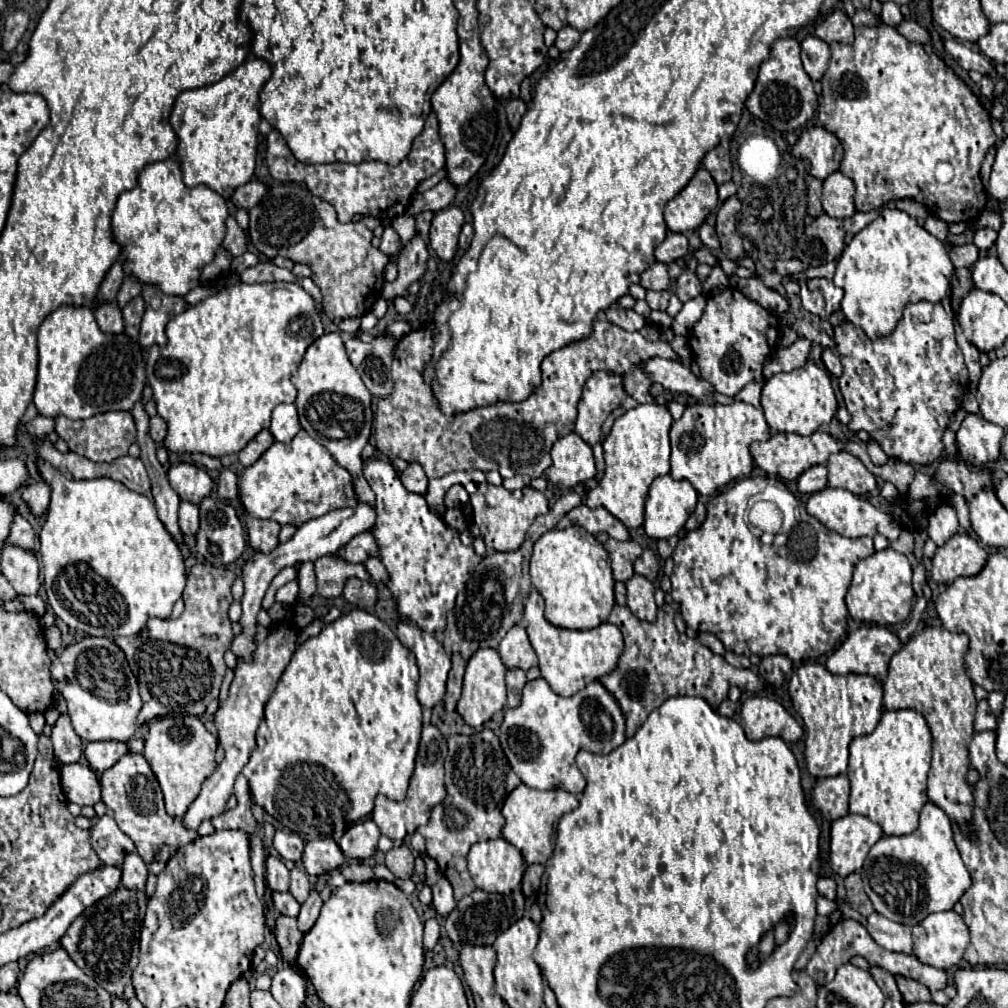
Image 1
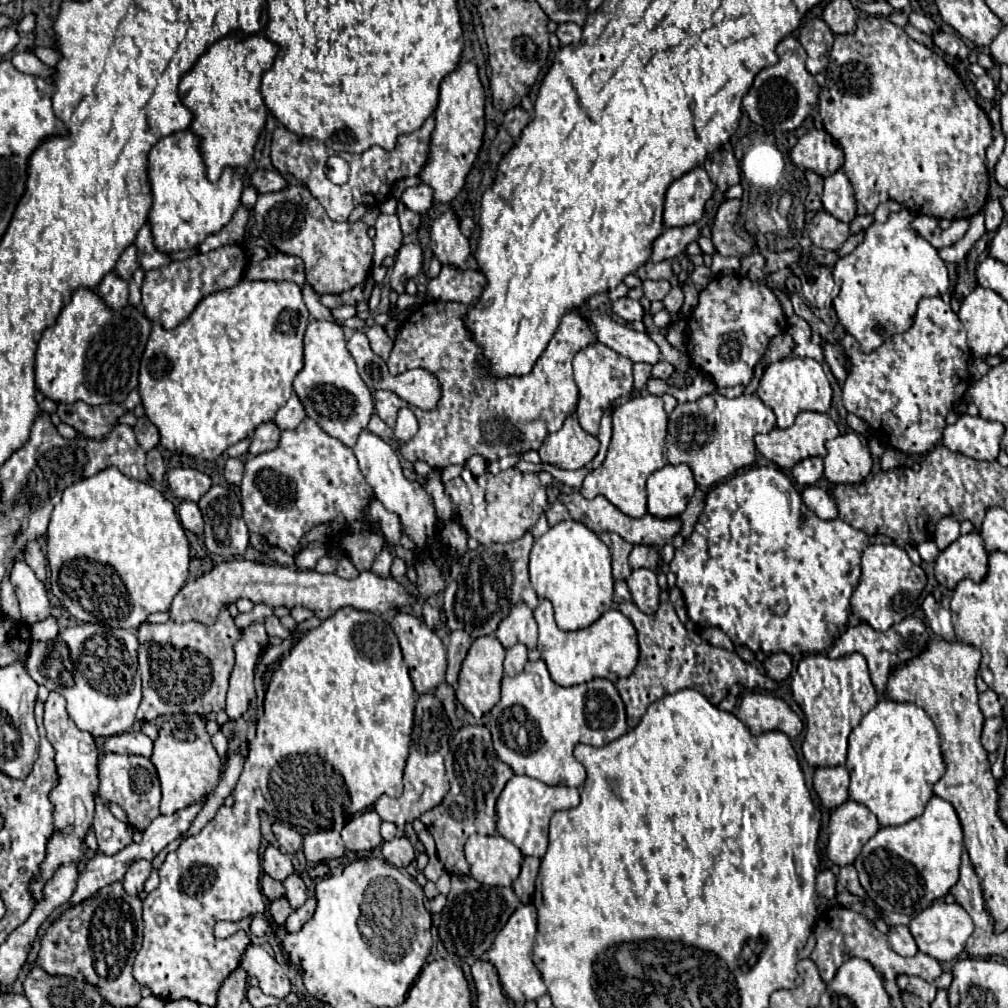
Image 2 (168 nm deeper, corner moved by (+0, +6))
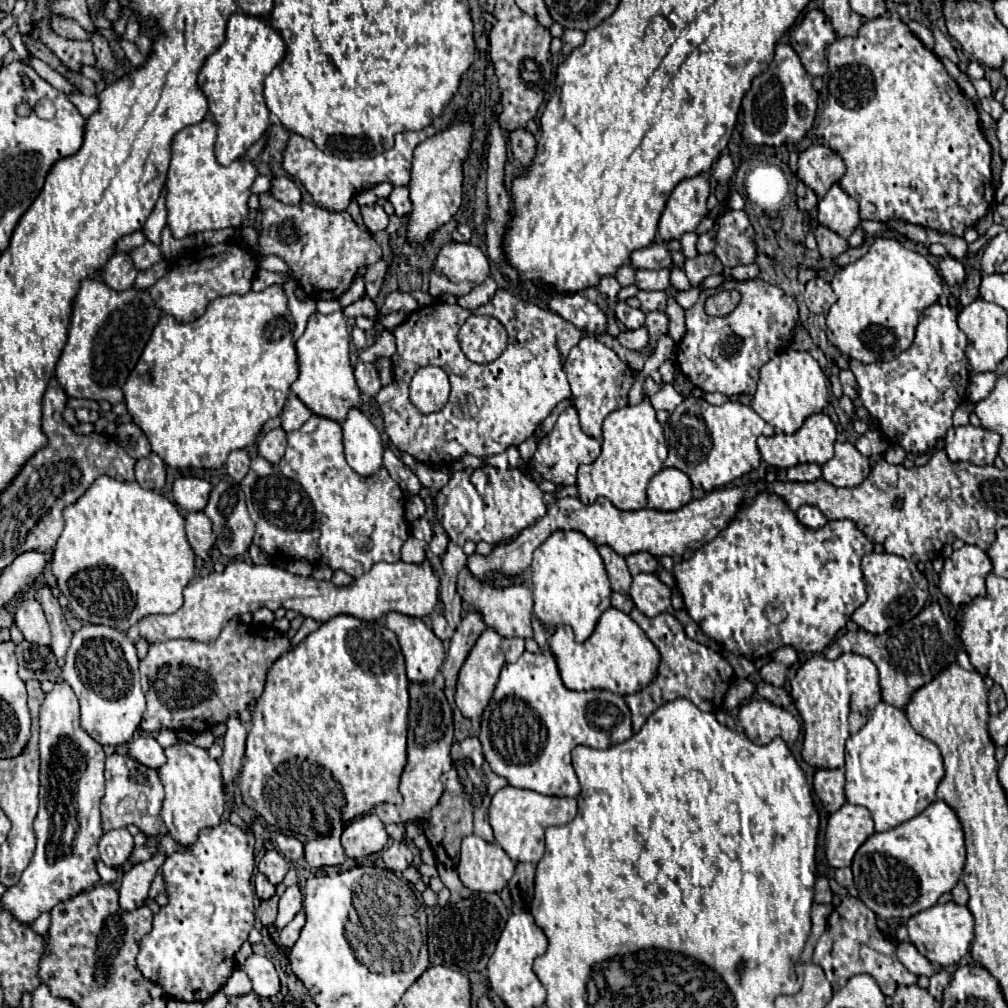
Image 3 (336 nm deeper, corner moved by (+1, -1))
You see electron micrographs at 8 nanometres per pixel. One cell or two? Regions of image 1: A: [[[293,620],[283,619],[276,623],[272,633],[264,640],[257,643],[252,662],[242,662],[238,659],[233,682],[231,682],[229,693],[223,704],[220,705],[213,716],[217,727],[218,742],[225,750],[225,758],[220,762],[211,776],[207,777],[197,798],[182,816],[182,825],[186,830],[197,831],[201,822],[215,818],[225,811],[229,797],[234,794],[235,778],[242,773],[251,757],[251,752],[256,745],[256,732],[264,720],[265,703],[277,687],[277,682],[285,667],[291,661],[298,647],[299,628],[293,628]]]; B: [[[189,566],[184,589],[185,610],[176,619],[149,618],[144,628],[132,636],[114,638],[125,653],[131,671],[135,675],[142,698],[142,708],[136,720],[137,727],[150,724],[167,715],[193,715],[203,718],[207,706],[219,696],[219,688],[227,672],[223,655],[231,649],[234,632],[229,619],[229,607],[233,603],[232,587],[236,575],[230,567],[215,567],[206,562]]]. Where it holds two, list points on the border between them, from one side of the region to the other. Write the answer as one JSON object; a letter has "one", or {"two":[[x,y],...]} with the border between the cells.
{"A":"one","B":"one"}

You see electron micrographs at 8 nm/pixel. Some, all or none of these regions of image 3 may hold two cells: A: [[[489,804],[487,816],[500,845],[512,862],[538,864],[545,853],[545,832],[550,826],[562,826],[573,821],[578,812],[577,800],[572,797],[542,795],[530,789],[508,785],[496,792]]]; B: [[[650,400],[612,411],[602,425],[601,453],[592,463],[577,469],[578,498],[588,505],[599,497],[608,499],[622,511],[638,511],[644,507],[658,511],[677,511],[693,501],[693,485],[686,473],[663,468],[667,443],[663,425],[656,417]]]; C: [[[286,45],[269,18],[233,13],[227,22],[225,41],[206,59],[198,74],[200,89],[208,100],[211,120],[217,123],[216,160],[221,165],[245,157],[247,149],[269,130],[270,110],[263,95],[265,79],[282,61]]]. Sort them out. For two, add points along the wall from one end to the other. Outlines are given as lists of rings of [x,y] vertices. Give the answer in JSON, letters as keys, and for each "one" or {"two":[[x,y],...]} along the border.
{"A":"one","B":{"two":[[662,467],[646,487],[647,505]]},"C":"one"}

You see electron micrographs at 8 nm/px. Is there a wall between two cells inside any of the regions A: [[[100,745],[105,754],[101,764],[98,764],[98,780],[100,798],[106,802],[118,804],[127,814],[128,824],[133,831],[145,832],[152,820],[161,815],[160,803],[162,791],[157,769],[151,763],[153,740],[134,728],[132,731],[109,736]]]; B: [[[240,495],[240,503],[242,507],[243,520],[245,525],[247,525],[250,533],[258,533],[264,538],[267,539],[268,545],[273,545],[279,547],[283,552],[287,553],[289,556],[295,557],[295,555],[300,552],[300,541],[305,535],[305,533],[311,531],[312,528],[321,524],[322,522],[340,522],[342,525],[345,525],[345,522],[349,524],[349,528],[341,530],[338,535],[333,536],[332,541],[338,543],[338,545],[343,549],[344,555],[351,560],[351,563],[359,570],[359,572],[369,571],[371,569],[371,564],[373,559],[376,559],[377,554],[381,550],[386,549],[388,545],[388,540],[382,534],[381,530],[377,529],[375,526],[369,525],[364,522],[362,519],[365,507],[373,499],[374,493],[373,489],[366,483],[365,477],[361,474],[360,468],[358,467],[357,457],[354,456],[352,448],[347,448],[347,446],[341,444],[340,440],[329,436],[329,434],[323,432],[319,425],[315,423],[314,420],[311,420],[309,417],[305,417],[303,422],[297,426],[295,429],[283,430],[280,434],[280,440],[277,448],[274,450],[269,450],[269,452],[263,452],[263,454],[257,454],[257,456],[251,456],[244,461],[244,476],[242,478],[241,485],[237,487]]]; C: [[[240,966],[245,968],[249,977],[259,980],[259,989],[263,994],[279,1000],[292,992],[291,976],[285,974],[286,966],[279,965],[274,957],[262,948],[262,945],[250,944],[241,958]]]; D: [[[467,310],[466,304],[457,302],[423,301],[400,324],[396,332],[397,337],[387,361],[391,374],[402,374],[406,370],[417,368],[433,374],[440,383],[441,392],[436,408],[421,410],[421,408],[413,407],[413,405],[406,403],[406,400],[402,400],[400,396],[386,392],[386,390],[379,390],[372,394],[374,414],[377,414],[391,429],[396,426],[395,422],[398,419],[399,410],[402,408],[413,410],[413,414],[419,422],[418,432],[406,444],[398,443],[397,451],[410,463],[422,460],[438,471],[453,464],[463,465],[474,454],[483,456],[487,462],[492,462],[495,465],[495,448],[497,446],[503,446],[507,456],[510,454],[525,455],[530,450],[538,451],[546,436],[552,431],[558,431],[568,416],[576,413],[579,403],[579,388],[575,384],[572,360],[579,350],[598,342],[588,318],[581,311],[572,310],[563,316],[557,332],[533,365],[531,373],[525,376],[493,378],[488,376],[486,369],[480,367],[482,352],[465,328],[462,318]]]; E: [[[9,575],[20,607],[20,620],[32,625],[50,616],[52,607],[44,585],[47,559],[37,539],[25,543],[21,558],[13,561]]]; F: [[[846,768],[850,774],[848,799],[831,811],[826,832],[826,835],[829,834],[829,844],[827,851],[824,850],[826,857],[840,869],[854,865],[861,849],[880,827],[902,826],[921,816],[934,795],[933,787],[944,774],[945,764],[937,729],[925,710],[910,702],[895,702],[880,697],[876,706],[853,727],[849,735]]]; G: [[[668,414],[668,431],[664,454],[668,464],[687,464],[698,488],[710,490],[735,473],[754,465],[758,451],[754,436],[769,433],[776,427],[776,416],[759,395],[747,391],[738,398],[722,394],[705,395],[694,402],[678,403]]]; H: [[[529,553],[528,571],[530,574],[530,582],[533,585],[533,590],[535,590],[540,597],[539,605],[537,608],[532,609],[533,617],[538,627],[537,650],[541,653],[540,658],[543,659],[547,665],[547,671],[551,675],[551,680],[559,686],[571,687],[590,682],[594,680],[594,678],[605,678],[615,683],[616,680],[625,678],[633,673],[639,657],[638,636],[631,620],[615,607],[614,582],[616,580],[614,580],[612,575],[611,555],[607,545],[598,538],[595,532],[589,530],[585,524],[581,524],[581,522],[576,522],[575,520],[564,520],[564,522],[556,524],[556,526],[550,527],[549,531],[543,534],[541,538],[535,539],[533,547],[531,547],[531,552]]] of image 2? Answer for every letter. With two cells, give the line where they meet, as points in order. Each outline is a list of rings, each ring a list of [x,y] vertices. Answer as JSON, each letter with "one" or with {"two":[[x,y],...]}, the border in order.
{"A":{"two":[[105,753],[139,754],[149,757]]},"B":"one","C":"one","D":"one","E":{"two":[[20,558],[33,570],[43,581]]},"F":{"two":[[848,799],[855,799],[862,803],[874,815],[880,826]]},"G":"one","H":{"two":[[540,598],[544,597],[550,603],[554,621],[565,630],[585,627],[614,607]]}}

